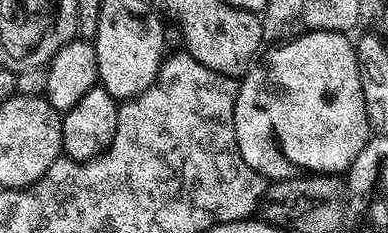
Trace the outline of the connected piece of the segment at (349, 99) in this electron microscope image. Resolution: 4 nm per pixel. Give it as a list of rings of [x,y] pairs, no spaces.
[[[333,30],[301,34],[276,45],[279,47],[267,55],[264,53],[243,75],[235,105],[235,135],[245,164],[264,179],[292,177],[294,166],[299,169],[296,171],[307,174],[339,176],[351,169],[353,160],[365,148],[372,129],[367,120],[359,56],[352,39],[347,38],[350,37],[346,33]]]

